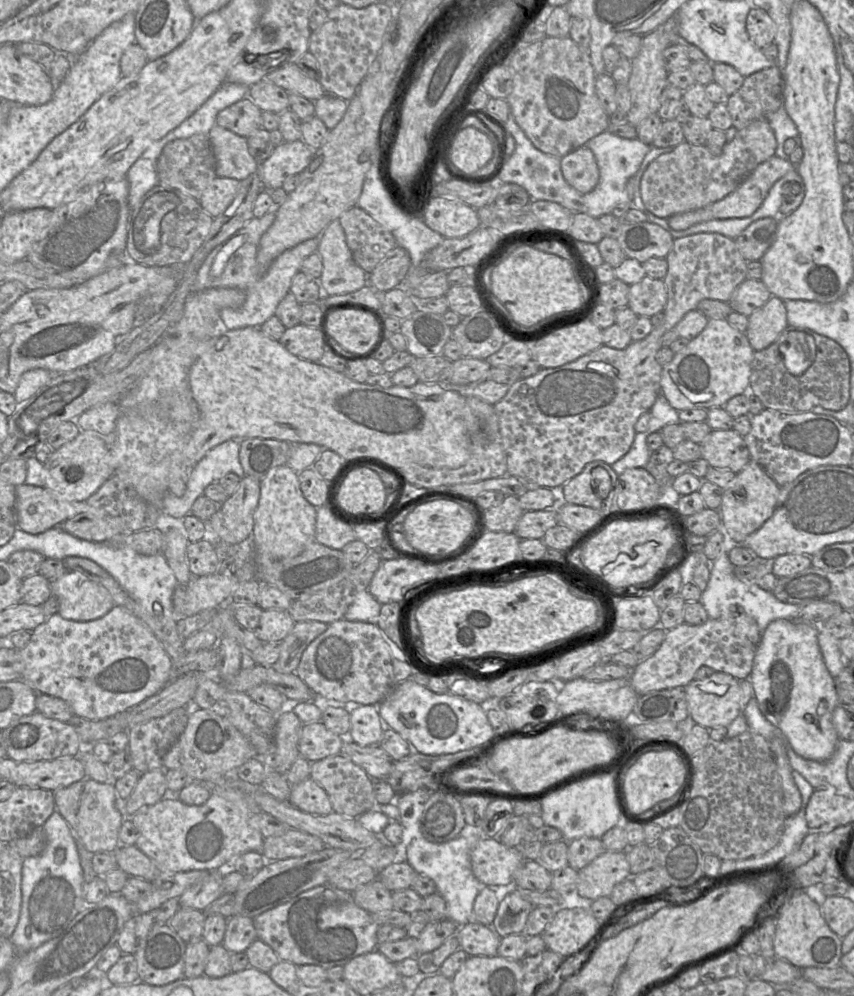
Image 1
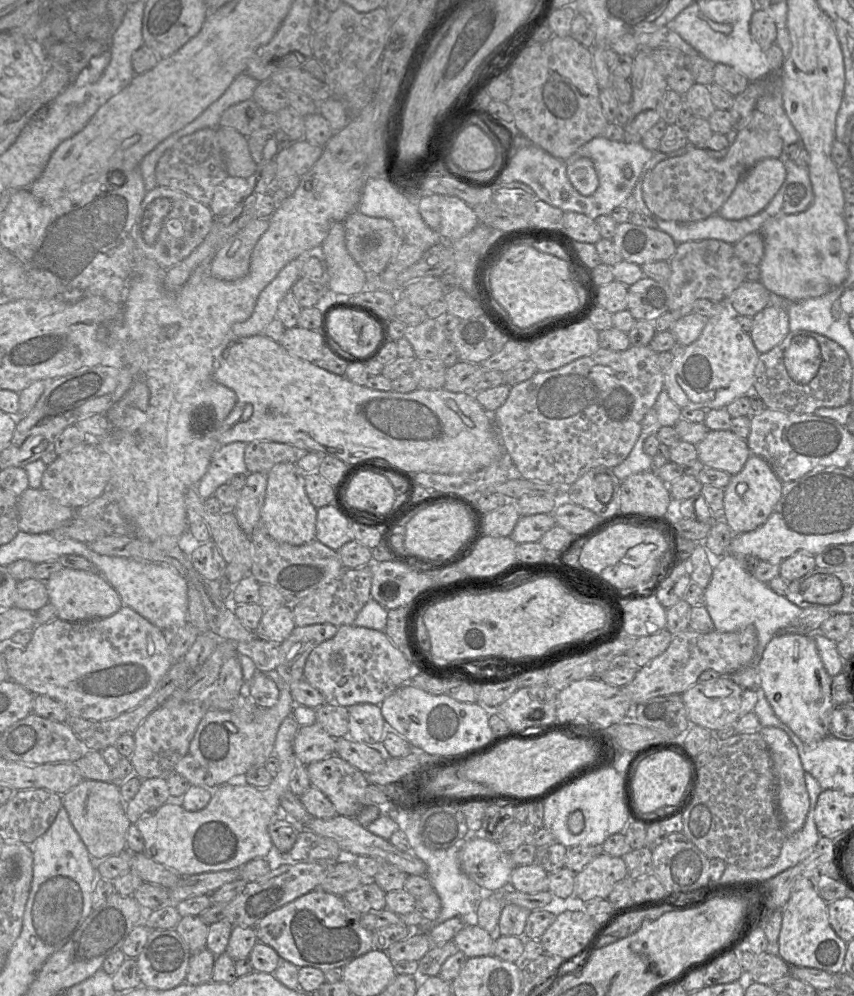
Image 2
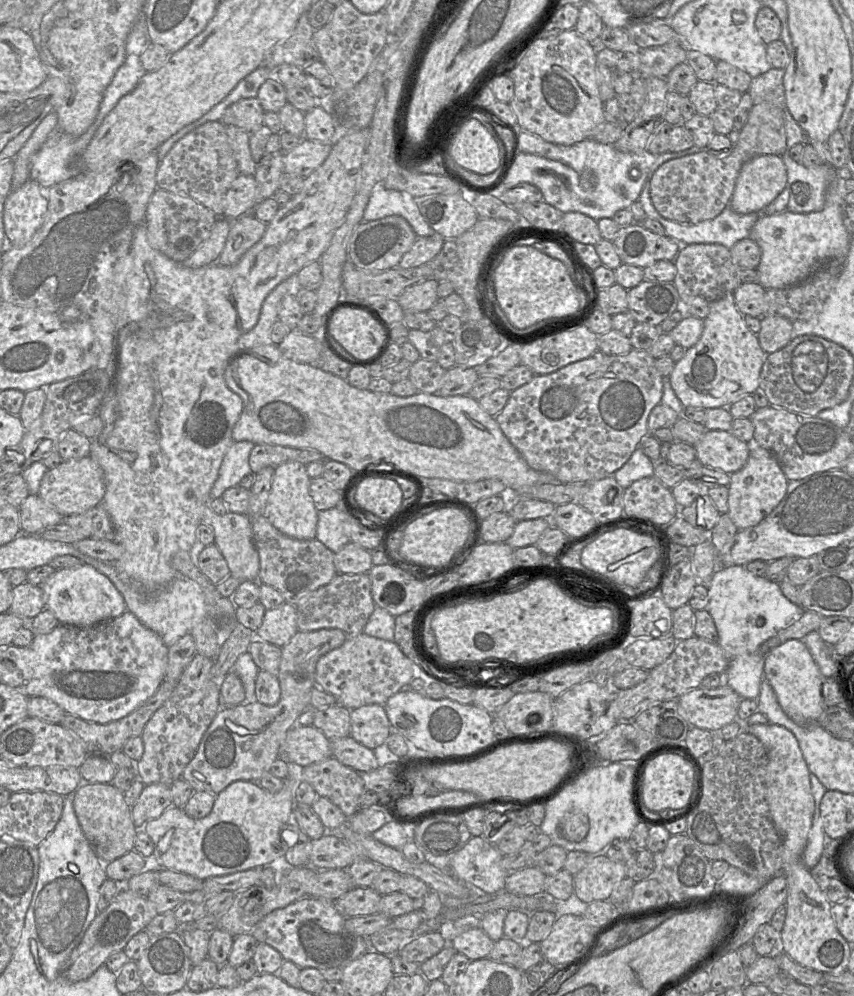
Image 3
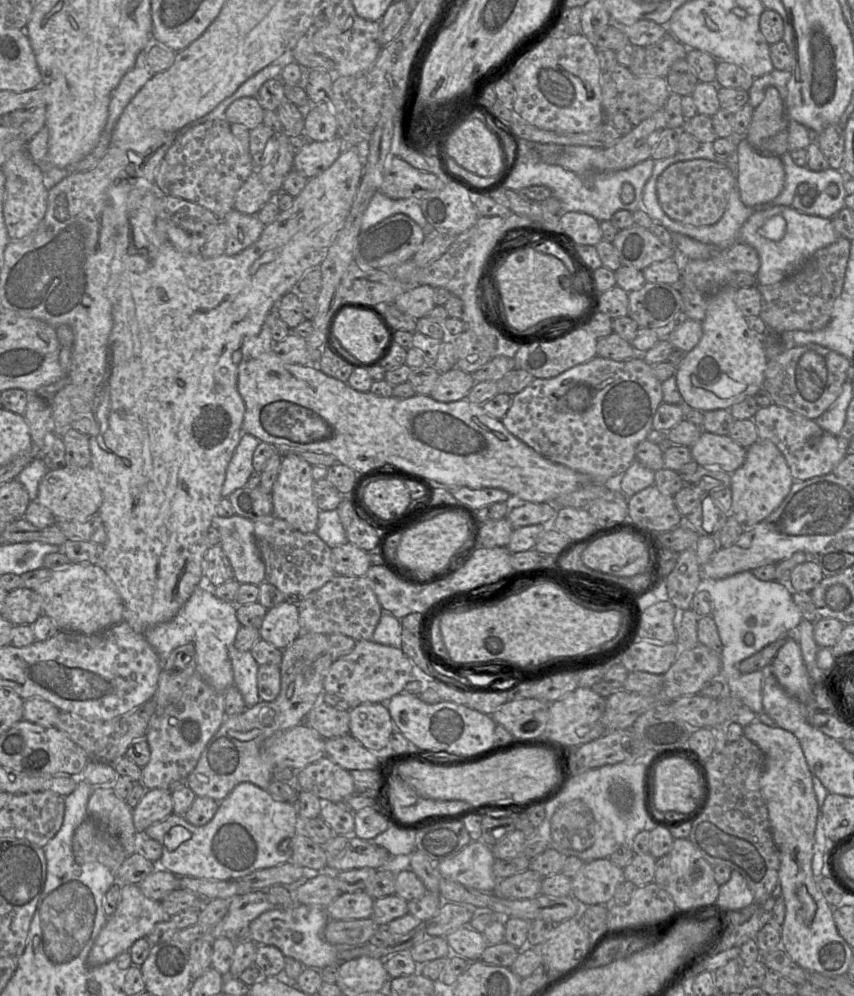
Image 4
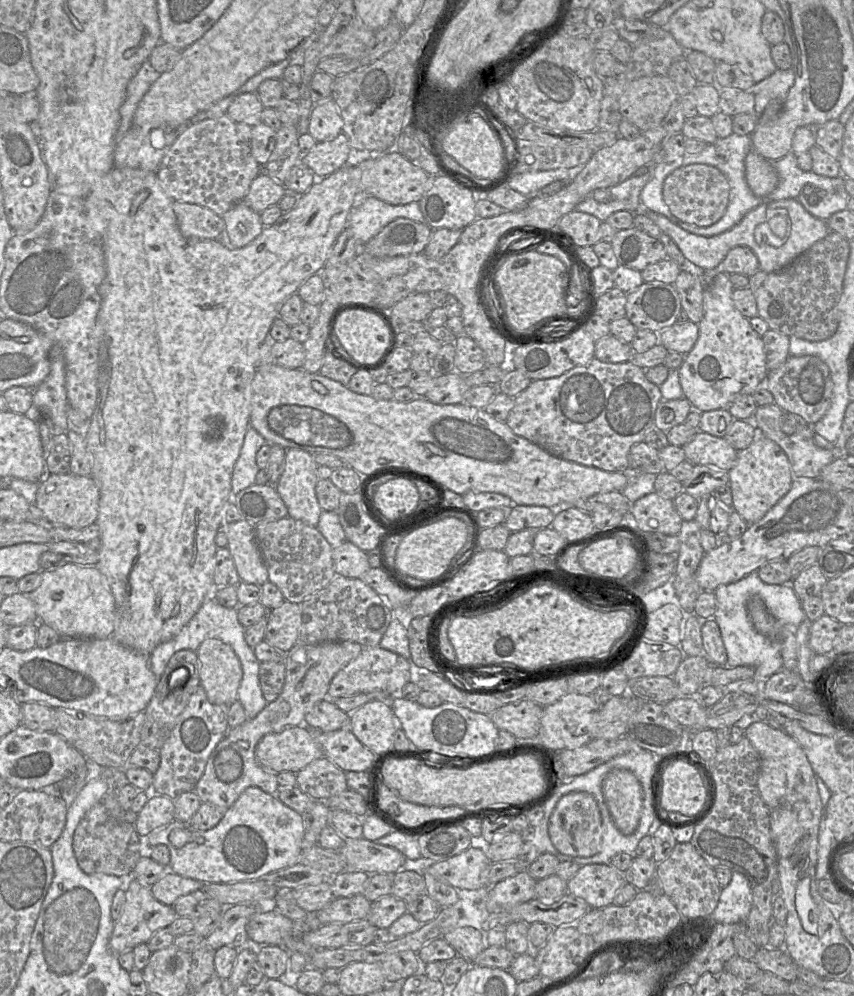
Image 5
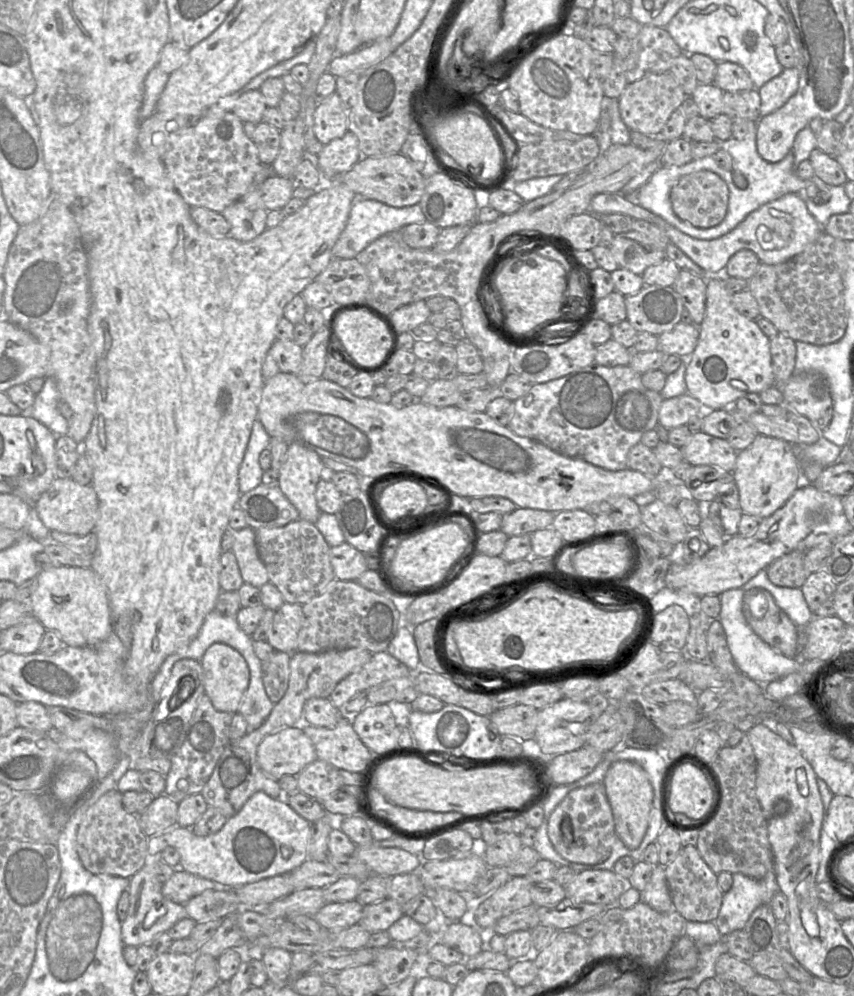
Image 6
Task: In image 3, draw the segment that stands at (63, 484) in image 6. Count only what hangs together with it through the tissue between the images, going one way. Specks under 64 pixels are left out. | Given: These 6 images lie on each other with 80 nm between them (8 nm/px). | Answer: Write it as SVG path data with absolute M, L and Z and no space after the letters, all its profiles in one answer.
M89 455L76 460L63 461L57 467L48 469L42 478L38 495L66 517L84 513L101 505L105 492L106 483L103 470Z

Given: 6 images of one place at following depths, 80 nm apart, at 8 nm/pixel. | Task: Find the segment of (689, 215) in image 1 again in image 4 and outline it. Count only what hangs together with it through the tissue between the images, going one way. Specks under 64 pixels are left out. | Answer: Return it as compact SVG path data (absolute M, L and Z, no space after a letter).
M743 137L737 147L736 184L744 205L753 207L776 198L784 188L786 172L780 157L761 153Z

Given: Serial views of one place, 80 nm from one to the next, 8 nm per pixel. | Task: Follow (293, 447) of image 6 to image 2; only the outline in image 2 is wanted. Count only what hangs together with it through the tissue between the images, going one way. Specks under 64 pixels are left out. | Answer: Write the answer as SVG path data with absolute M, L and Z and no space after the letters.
M278 463L267 473L261 524L278 542L299 546L315 539L317 508L311 503L306 493L304 475L295 463Z

